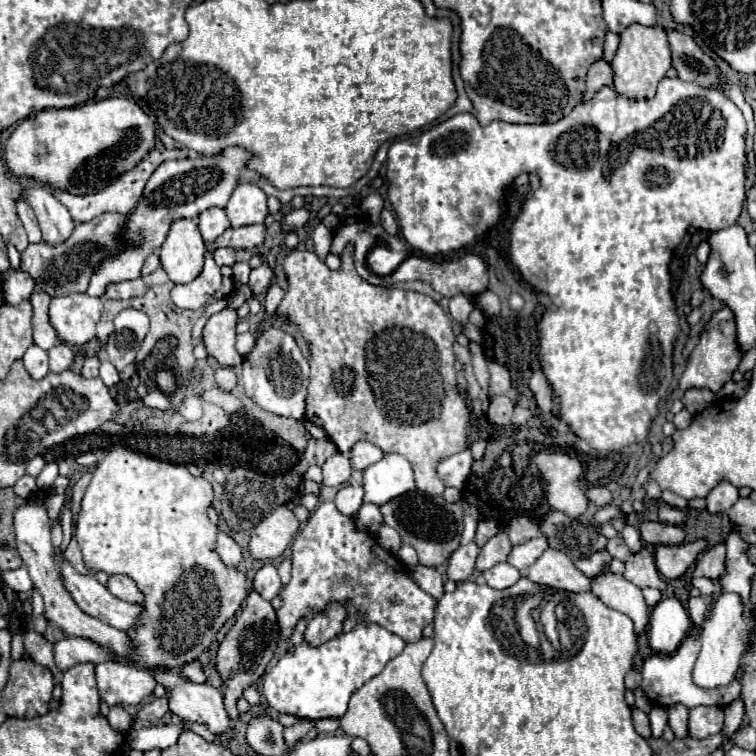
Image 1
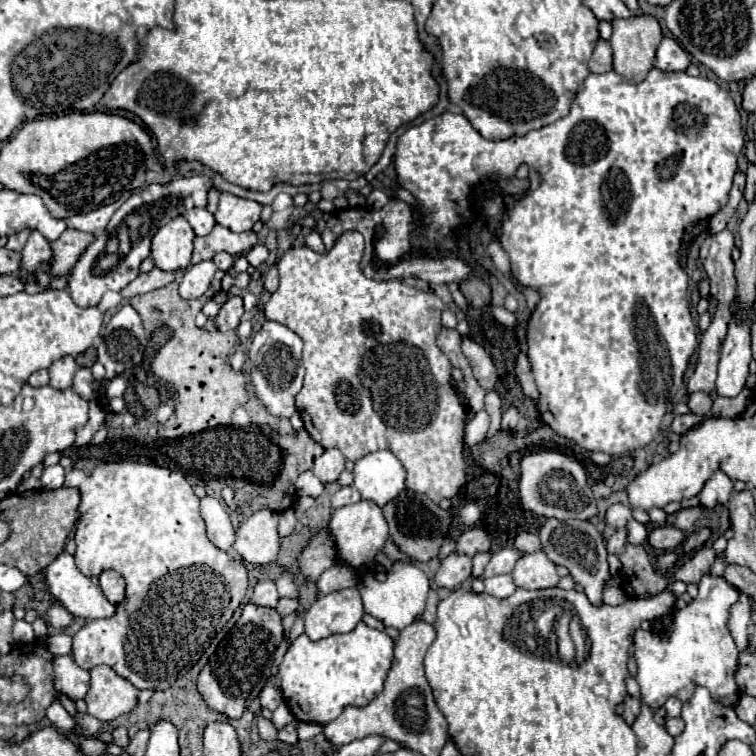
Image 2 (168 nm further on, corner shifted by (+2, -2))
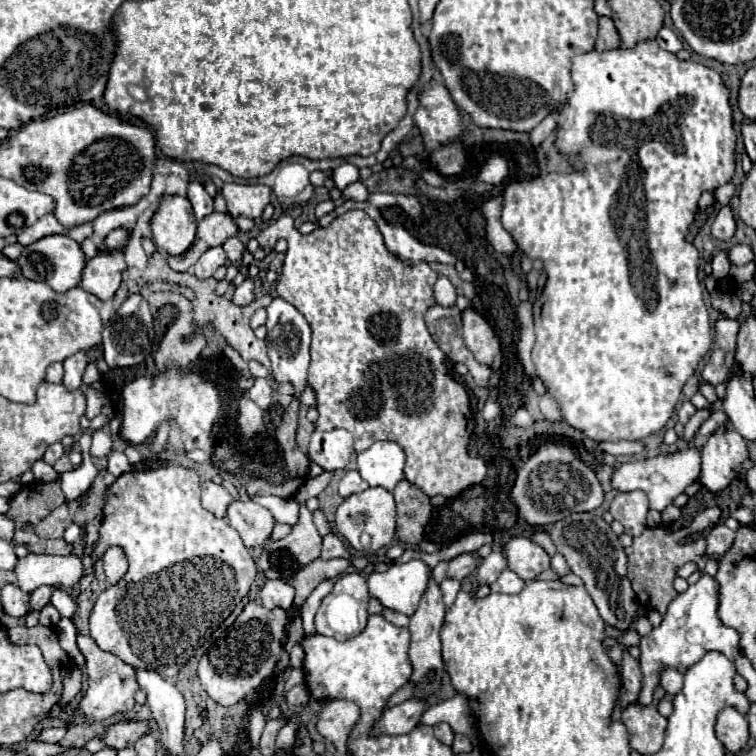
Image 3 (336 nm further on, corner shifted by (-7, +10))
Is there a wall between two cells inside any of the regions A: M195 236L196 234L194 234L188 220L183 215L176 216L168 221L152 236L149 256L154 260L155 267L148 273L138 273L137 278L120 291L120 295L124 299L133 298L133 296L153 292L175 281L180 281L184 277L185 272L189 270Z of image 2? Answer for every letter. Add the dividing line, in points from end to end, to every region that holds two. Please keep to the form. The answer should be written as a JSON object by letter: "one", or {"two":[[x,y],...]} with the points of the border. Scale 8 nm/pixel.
{"A":{"two":[[155,267],[157,266],[165,271],[188,267]]}}

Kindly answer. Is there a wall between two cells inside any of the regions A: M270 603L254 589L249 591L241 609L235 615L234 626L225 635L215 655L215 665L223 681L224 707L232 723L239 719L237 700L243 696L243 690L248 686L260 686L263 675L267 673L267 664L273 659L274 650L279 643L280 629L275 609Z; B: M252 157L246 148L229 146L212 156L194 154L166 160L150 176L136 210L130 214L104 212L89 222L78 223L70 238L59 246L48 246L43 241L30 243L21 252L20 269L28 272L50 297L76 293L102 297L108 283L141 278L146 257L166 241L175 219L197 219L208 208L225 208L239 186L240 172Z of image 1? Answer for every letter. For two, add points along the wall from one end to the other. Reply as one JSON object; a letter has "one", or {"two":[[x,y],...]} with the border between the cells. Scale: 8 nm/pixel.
{"A":"one","B":{"two":[[127,214],[124,229],[125,248],[101,263],[89,279],[85,292]]}}

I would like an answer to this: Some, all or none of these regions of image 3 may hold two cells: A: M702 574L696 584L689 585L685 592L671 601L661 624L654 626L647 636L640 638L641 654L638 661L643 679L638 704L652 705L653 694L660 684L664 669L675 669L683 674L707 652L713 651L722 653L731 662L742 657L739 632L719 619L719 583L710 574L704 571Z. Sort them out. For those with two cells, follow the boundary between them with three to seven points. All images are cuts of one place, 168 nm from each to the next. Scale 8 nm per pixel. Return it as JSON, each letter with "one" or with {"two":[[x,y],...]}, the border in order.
{"A":"one"}

